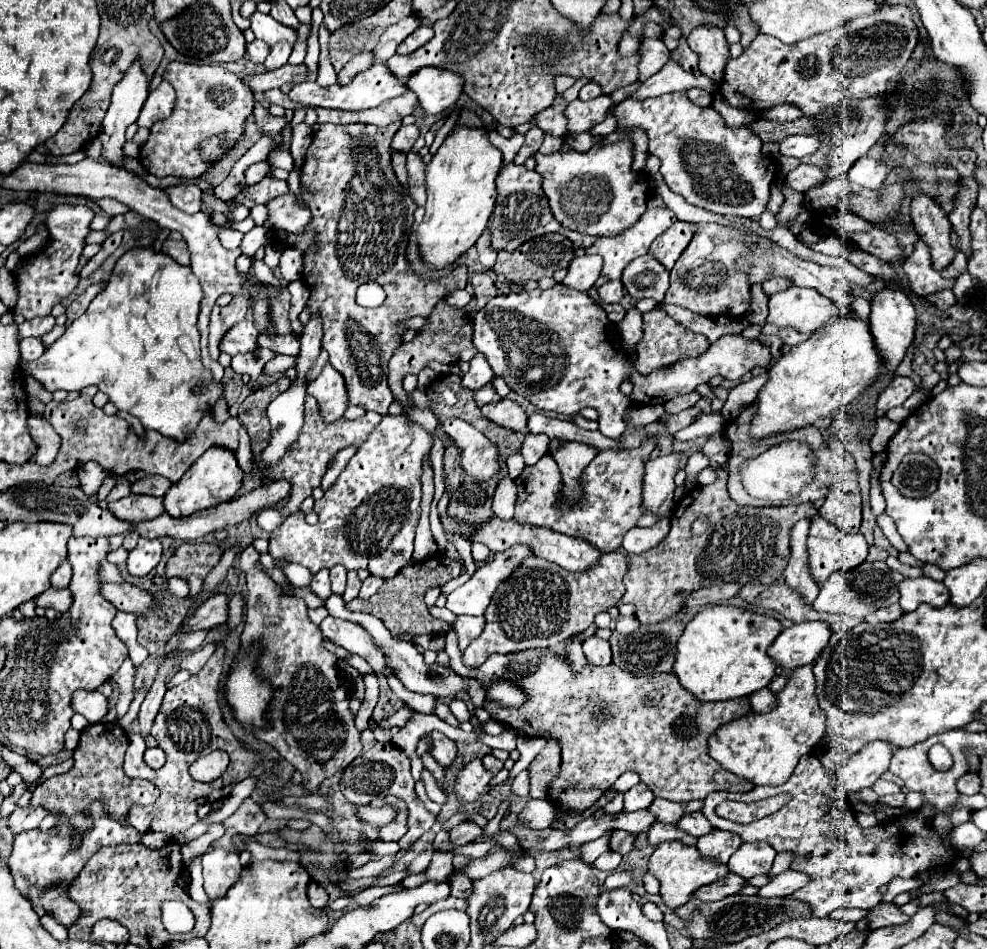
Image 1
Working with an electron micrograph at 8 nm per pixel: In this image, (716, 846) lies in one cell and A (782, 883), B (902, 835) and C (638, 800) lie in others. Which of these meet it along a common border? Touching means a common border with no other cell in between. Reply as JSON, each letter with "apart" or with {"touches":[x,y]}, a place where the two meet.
{"A":"apart","B":{"touches":[730,831]},"C":"apart"}

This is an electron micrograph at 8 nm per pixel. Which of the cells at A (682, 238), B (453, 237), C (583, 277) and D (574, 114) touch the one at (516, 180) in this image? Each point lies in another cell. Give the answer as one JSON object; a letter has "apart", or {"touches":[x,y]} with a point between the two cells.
{"A":"apart","B":{"touches":[496,196]},"C":"apart","D":"apart"}

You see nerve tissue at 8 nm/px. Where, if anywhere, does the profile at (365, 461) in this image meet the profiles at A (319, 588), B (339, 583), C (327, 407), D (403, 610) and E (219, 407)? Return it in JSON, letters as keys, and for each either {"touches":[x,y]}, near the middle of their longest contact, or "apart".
{"A":{"touches":[321,568]},"B":{"touches":[339,564]},"C":"apart","D":{"touches":[397,573]},"E":"apart"}

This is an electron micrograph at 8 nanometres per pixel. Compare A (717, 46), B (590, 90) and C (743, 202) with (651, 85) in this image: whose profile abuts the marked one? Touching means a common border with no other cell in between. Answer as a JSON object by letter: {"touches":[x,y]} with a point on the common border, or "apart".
{"A":{"touches":[709,78]},"B":"apart","C":{"touches":[657,96]}}

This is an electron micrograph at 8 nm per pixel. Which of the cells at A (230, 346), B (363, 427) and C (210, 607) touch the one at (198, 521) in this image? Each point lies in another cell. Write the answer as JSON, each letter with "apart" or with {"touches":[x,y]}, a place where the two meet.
{"A":"apart","B":{"touches":[287,480]},"C":"apart"}

